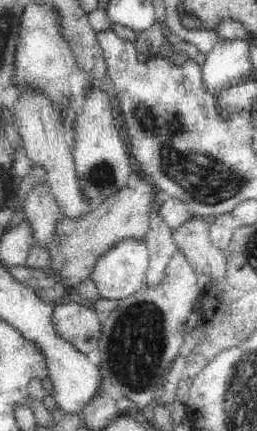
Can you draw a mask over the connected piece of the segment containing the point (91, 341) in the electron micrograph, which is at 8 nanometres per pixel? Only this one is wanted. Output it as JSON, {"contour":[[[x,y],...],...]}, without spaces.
{"contour":[[[70,302],[57,305],[51,316],[55,334],[87,355],[98,349],[102,321],[93,309]]]}

